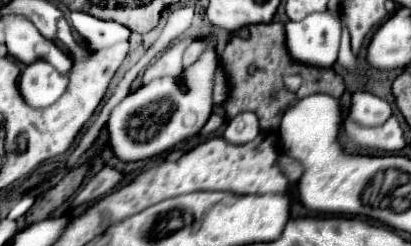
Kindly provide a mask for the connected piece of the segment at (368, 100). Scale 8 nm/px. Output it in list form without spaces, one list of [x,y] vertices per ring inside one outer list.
[[[356,91],[352,93],[350,113],[348,117],[362,127],[378,127],[392,115],[392,107],[388,101],[376,97],[370,91]]]

